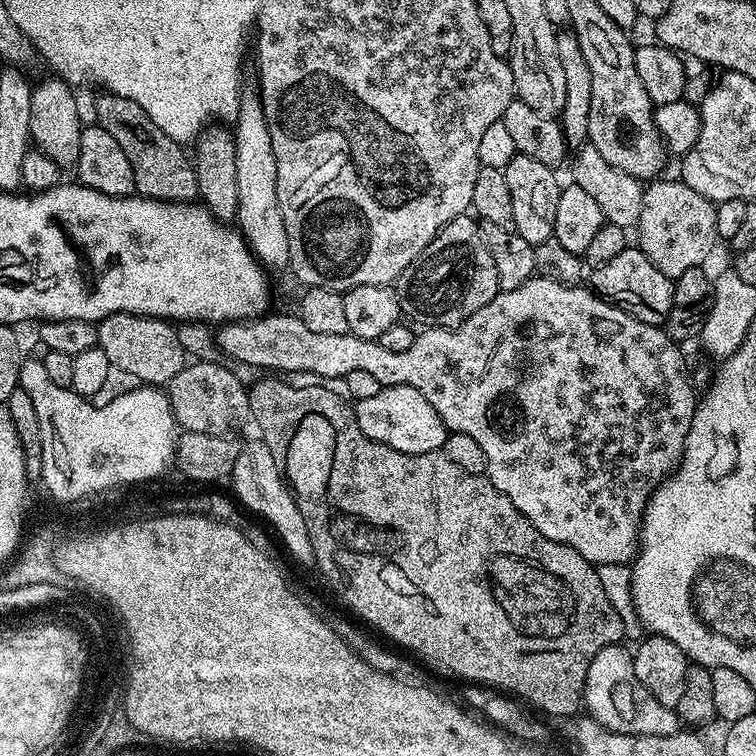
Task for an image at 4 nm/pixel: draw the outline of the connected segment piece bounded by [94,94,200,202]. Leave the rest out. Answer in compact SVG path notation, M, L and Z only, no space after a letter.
M100 94L96 100L95 123L106 130L106 134L114 137L114 142L122 146L122 154L126 154L130 166L134 170L134 182L136 192L141 196L148 196L151 200L170 200L173 202L192 202L200 195L200 188L196 185L196 170L193 161L188 156L185 149L177 140L171 140L158 126L154 126L154 121L150 119L150 114L138 106L138 102L130 102L121 96L111 94Z

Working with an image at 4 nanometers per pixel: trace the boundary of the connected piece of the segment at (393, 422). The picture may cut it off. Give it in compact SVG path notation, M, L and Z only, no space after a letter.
M382 386L378 394L355 401L354 415L360 431L374 442L382 442L402 454L439 452L448 437L448 427L438 418L438 410L418 394L414 386Z

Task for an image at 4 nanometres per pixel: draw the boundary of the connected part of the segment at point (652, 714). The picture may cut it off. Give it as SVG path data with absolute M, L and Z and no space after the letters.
M611 644L594 654L586 670L582 704L586 712L588 708L587 715L591 719L618 734L669 736L682 728L676 709L662 706L662 702L658 702L658 698L654 698L654 694L650 694L650 690L646 690L642 682L638 682L638 674L634 674L632 665L632 652L620 644Z

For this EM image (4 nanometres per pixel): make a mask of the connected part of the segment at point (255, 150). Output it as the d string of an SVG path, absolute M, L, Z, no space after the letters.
M245 91L241 95L240 109L234 121L234 139L238 177L235 223L238 225L238 230L243 233L248 247L265 269L287 269L290 242L278 202L278 164L274 158L274 146L270 142L270 130L264 117L264 107L260 104L260 97L255 91Z

